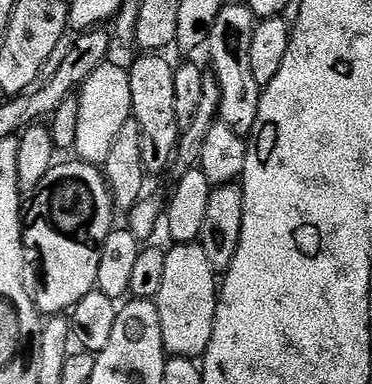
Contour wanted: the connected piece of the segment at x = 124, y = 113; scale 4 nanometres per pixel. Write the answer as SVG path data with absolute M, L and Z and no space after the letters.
M103 63L78 89L79 113L77 114L77 142L74 155L87 164L103 165L109 158L109 150L117 139L121 126L132 119L133 90L129 90L129 71Z

